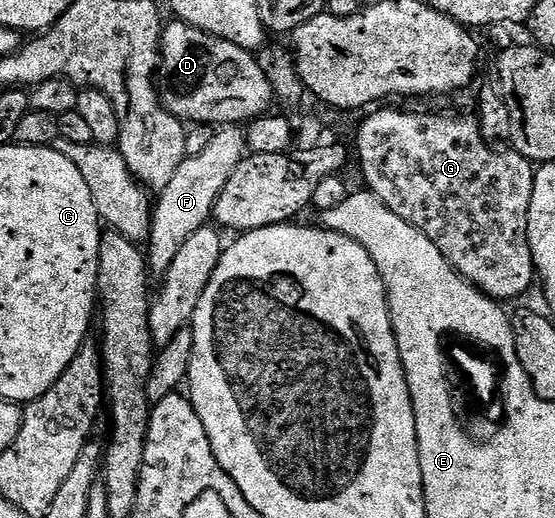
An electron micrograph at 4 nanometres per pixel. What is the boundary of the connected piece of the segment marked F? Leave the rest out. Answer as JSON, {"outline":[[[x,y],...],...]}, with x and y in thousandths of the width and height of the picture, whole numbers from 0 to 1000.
{"outline":[[[402,243],[386,257],[362,297],[335,301],[326,320],[319,320],[305,359],[285,371],[276,394],[272,444],[261,467],[265,515],[274,535],[292,537],[310,512],[312,498],[324,488],[326,475],[332,475],[355,444],[375,438],[391,382],[405,363],[405,351],[413,351],[413,336],[420,336],[445,292],[440,249],[431,243]]]}

